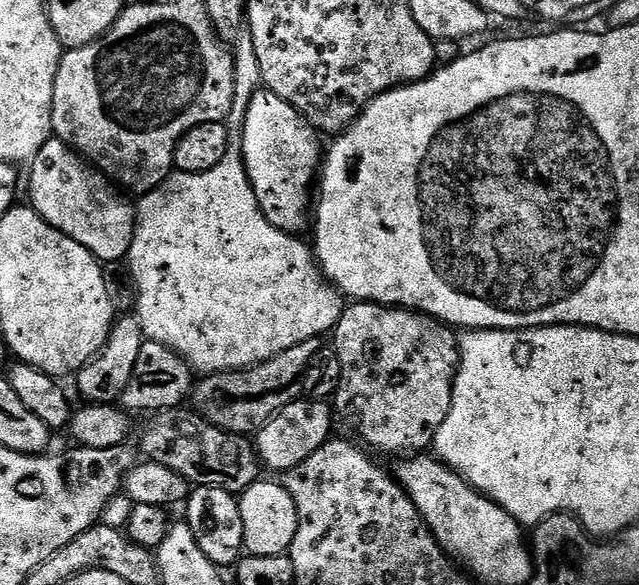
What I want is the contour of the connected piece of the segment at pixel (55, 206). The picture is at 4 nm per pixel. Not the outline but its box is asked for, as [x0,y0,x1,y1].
[29,136,136,263]

